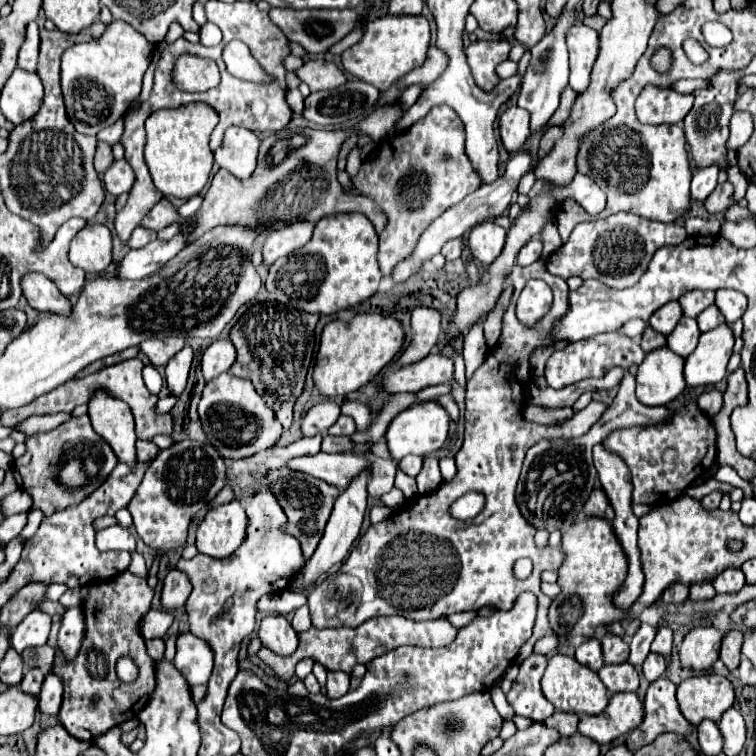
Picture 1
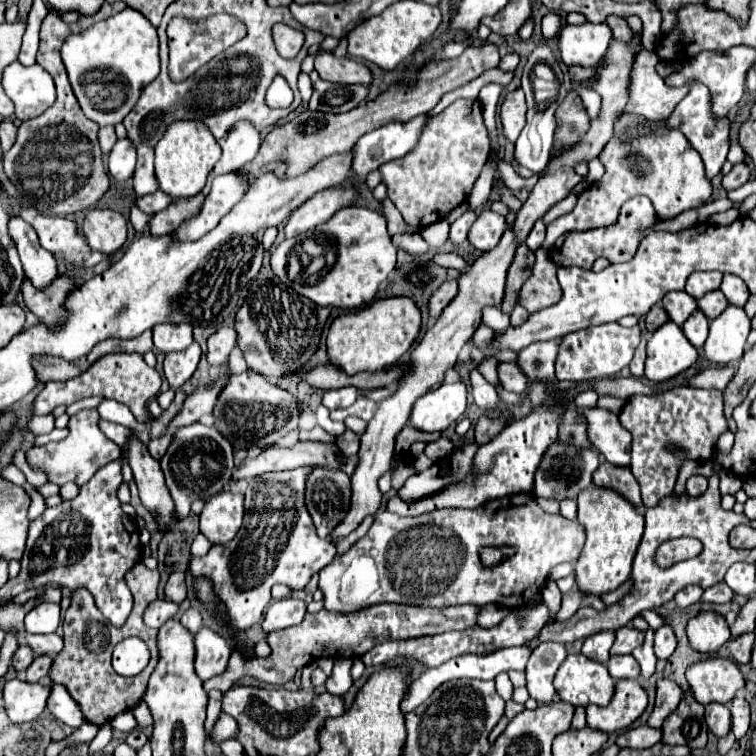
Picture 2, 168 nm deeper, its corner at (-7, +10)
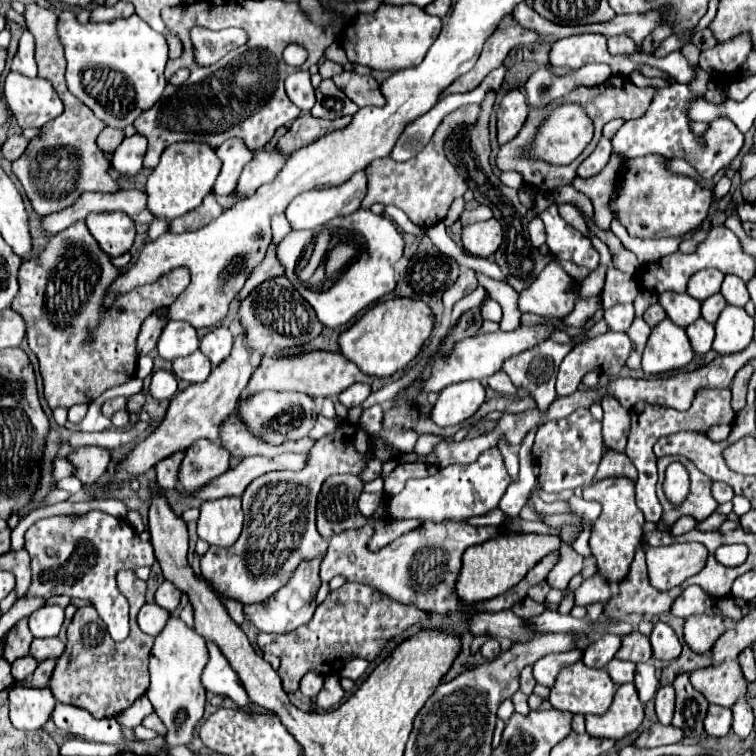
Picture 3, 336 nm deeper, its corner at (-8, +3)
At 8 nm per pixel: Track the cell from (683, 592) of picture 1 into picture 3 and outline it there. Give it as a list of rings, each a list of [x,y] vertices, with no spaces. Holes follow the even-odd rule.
[[[688,586],[680,598],[672,604],[672,614],[680,618],[688,618],[692,614],[704,614],[712,612],[716,608],[716,596],[708,596],[700,586]]]

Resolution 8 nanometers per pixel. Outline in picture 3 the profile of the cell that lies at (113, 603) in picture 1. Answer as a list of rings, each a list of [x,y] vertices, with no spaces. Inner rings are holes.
[[[120,570],[118,576],[118,588],[130,602],[130,634],[124,642],[114,642],[104,622],[100,620],[96,608],[90,604],[78,608],[76,616],[72,618],[68,626],[68,640],[66,650],[58,658],[54,674],[50,678],[50,690],[54,698],[62,704],[72,704],[78,708],[88,710],[94,718],[108,718],[118,716],[122,710],[130,708],[134,700],[138,700],[150,684],[148,678],[148,656],[150,648],[154,644],[154,638],[144,634],[136,624],[136,614],[142,608],[146,582],[138,580],[132,570]]]

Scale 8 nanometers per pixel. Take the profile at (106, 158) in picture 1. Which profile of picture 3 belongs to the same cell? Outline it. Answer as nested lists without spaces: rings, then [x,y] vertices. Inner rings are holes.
[[[104,128],[98,136],[98,146],[104,152],[114,152],[116,146],[124,140],[124,130],[116,130],[116,128]]]

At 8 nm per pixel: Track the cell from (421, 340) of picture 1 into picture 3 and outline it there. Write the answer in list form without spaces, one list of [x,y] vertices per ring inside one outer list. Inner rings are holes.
[[[468,268],[462,270],[460,276],[458,276],[458,280],[456,280],[456,284],[452,284],[452,286],[444,292],[444,296],[442,296],[444,306],[446,306],[448,310],[452,310],[452,306],[454,306],[460,298],[464,298],[466,294],[474,292],[476,286],[478,286],[476,272],[474,272],[474,270],[468,270]]]

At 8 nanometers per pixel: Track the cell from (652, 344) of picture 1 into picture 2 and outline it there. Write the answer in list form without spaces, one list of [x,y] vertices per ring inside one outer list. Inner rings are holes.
[[[657,303],[657,305],[651,307],[651,311],[645,317],[645,329],[647,329],[647,333],[653,333],[653,331],[657,331],[667,321],[669,321],[669,317],[667,317],[665,309]]]

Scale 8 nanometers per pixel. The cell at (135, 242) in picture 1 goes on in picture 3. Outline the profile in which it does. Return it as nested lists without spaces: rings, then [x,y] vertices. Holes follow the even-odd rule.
[[[208,194],[202,202],[202,206],[198,206],[196,210],[176,218],[170,222],[170,232],[180,234],[180,232],[190,232],[190,230],[198,230],[206,224],[210,224],[212,220],[216,220],[220,214],[224,212],[224,208],[216,202],[216,198],[212,194]]]

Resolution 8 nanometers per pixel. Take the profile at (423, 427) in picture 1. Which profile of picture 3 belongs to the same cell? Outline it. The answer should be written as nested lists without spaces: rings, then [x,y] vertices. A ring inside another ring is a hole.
[[[478,380],[450,384],[440,392],[438,402],[432,408],[432,420],[438,426],[456,426],[474,416],[484,400],[486,388]]]

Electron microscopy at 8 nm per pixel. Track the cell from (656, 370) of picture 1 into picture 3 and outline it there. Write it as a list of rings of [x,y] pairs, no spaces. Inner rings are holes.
[[[664,318],[652,328],[646,348],[642,352],[642,370],[646,374],[662,374],[686,366],[694,358],[694,350],[686,330]]]

